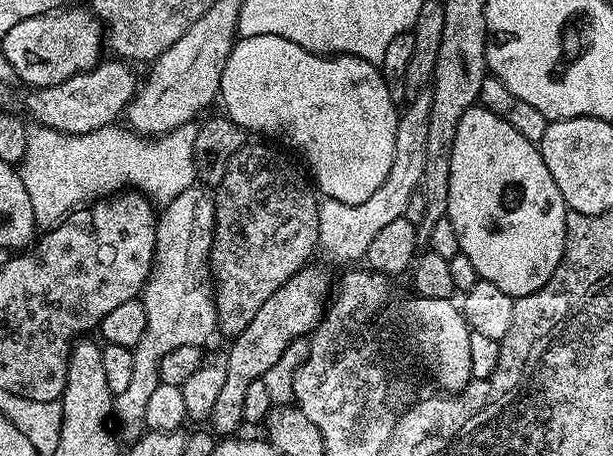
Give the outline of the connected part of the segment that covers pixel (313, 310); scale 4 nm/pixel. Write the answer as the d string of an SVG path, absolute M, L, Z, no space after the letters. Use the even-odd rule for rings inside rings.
M310 263L304 269L299 270L259 311L255 311L255 319L243 327L238 337L228 342L229 354L223 357L227 367L227 379L223 379L223 388L219 394L215 407L211 411L207 425L218 438L225 439L237 428L243 425L243 402L247 395L247 387L251 383L262 380L271 367L275 367L284 355L286 349L294 341L308 338L314 327L325 316L327 302L331 296L331 281L329 285L329 273L320 269L316 263Z

